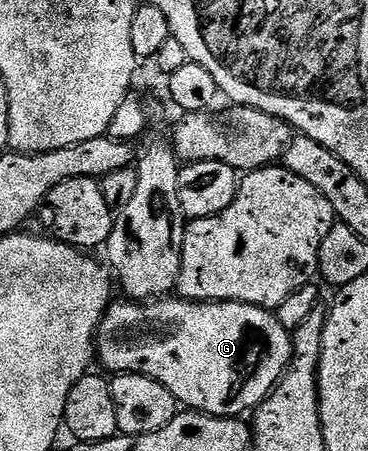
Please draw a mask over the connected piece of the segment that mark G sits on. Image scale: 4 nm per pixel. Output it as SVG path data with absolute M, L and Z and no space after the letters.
M166 296L148 302L138 302L136 300L114 301L105 309L105 317L101 319L100 326L97 327L97 337L95 339L95 358L98 363L102 362L107 369L113 370L117 374L145 374L149 378L154 378L163 388L171 392L171 396L177 399L182 407L193 412L203 414L214 414L216 418L241 418L260 406L261 401L273 391L285 371L289 368L289 362L293 358L293 339L290 331L285 331L285 326L276 317L272 310L264 310L251 304L242 302L192 302L189 298L180 296Z

